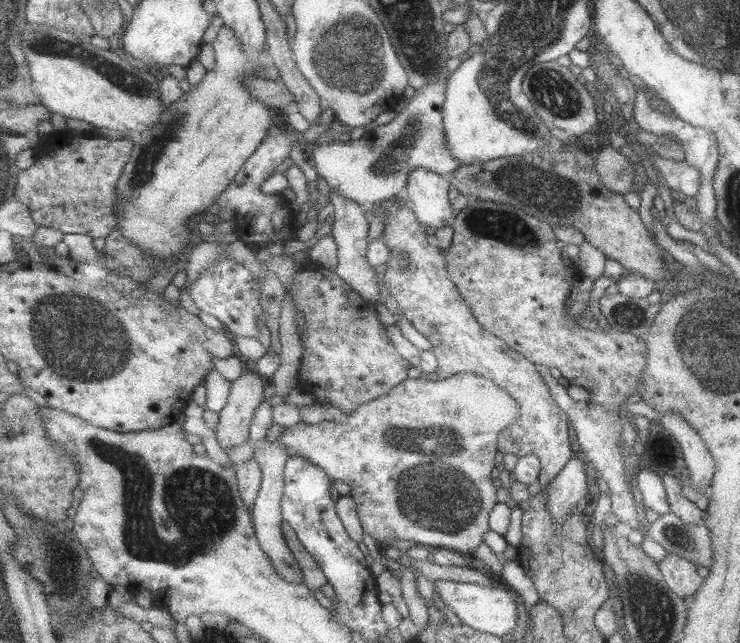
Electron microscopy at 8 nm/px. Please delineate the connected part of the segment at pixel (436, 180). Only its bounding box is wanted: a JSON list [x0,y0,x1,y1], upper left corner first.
[402,167,454,228]

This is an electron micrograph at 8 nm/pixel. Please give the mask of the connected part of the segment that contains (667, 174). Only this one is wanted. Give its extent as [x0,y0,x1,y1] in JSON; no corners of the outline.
[654,156,701,197]

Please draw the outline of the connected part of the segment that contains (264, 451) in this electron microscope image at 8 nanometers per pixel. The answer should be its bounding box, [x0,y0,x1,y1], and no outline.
[251,440,305,584]

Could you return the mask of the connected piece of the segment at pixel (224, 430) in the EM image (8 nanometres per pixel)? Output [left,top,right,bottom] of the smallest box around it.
[215,364,269,452]

